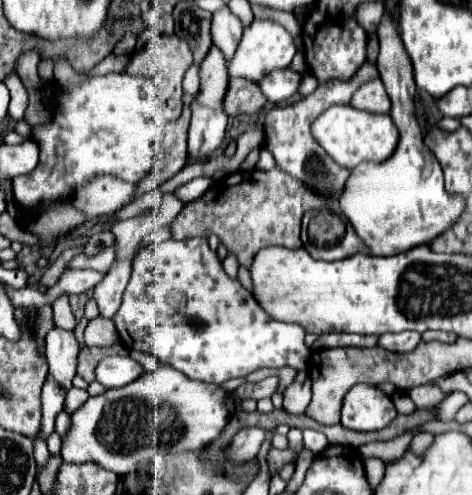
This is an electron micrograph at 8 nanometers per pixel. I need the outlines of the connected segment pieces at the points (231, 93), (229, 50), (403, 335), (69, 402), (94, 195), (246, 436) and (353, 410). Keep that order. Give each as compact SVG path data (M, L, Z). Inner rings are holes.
M230 78L228 92L224 98L224 110L228 116L240 116L240 114L258 114L266 106L266 98L260 90L260 86L252 80L244 78Z
M228 6L214 12L214 18L212 18L212 42L226 54L228 60L236 52L238 42L242 38L242 32L244 32L242 20L238 16L234 16Z
M400 332L400 334L382 334L378 340L378 346L390 350L390 352L410 352L420 342L418 332Z
M70 388L68 390L68 394L66 394L66 402L64 402L64 410L68 412L68 414L72 414L72 412L76 412L86 400L88 400L90 396L88 396L88 392L86 390L78 390L78 388Z
M100 176L100 178L92 178L88 186L80 186L80 190L74 192L70 202L88 220L92 220L96 216L114 214L126 204L130 204L136 198L134 190L136 186L130 182L112 176Z
M250 426L250 428L242 428L234 440L232 440L232 446L230 446L230 460L232 462L246 462L246 460L252 460L258 450L260 450L260 444L264 442L266 438L266 430L264 428L258 428L258 426Z
M356 384L342 402L342 426L358 432L386 428L396 418L396 408L380 388Z

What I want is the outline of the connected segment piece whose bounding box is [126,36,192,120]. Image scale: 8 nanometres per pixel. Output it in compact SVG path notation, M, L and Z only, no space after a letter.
M162 36L160 42L152 44L150 48L136 50L126 72L152 78L152 82L156 82L156 88L160 90L164 118L176 120L176 118L180 118L180 112L182 112L182 94L184 94L182 92L182 78L184 78L186 70L190 68L190 64L192 64L192 50L188 48L188 44L184 40L180 40L178 36Z

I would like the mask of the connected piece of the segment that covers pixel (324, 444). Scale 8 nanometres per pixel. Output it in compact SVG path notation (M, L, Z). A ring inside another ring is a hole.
M304 430L304 446L310 448L314 454L320 454L324 452L324 448L328 448L328 440L322 432L318 430Z

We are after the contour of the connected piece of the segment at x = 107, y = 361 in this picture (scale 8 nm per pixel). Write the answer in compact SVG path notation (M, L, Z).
M130 356L104 358L96 368L96 380L106 388L120 388L144 374L144 366Z

